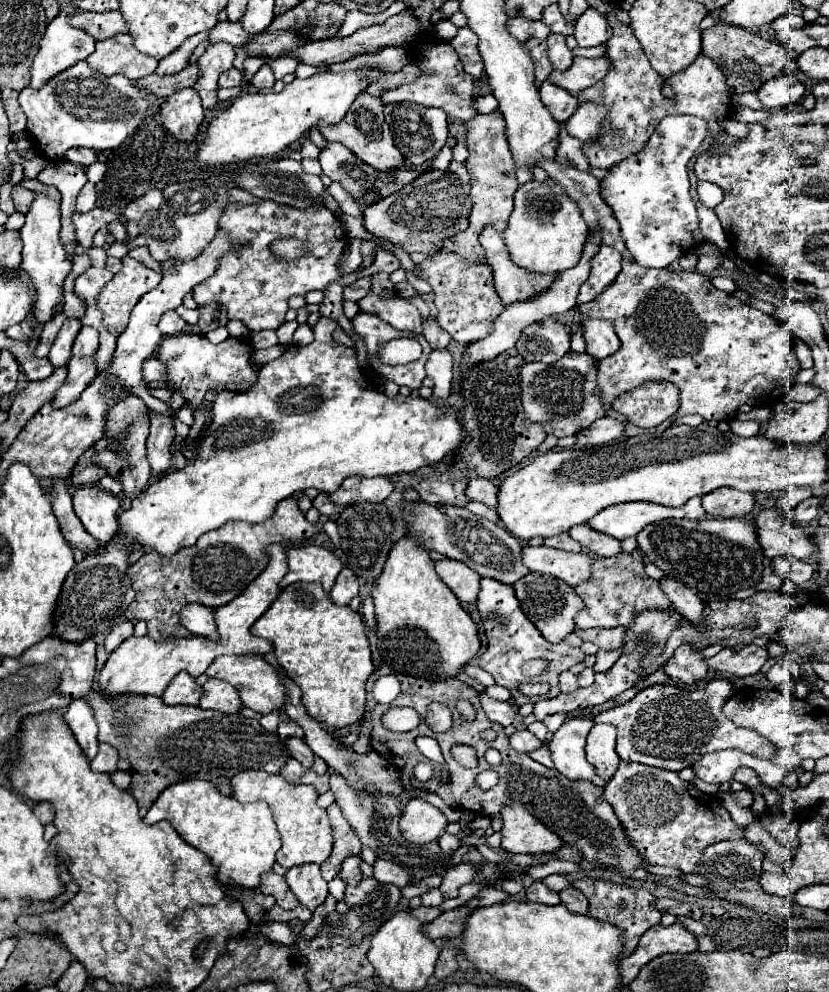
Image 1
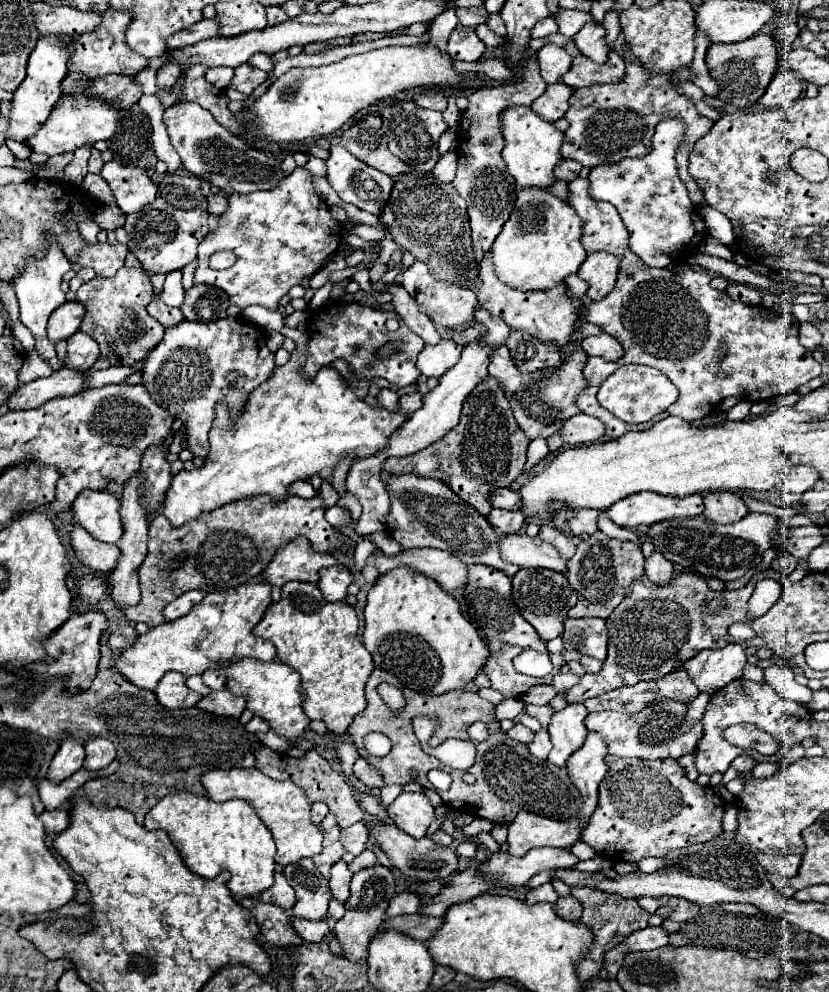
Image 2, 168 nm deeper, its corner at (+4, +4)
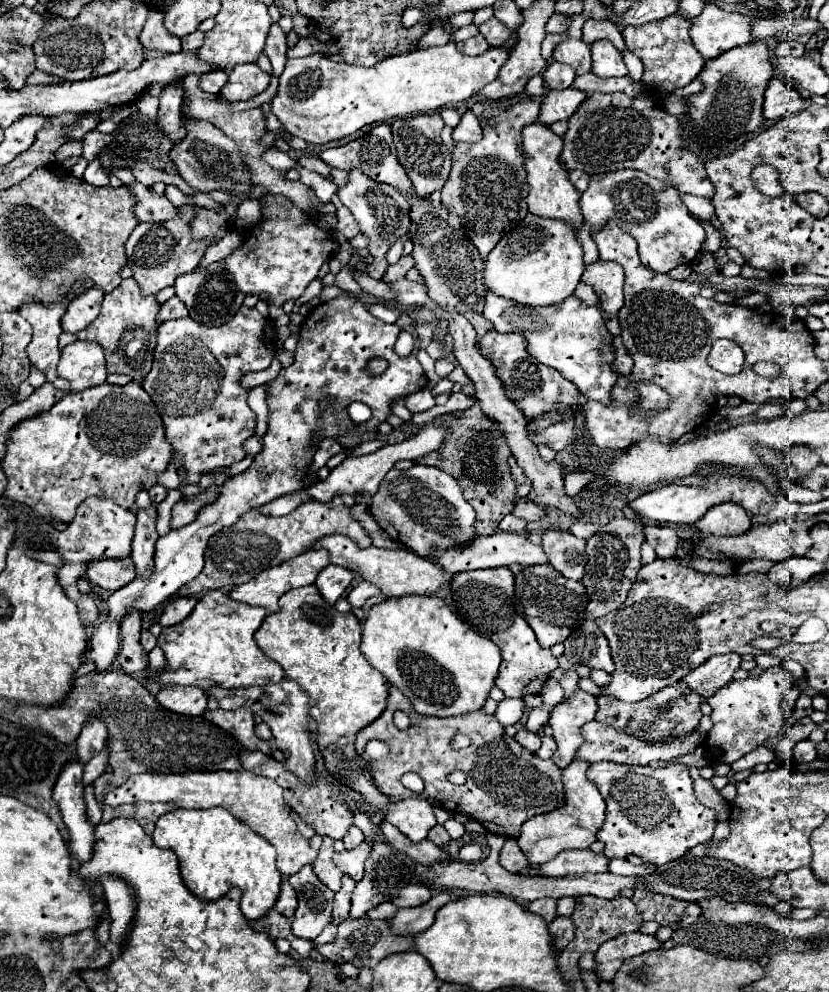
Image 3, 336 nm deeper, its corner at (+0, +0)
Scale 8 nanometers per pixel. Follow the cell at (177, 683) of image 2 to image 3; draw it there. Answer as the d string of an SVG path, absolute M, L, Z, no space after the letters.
M166 685L156 695L162 707L180 715L202 715L206 711L206 695L198 687L182 687L182 685Z

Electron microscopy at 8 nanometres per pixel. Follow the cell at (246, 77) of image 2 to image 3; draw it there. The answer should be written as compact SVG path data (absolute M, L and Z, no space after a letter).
M246 63L246 65L236 65L228 73L228 83L222 87L220 95L226 101L246 101L252 99L254 95L266 91L270 85L270 75L260 71L258 65Z

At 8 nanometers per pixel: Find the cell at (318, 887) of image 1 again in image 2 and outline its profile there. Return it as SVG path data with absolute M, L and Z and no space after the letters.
M300 859L298 863L284 867L284 877L296 891L296 905L290 915L300 919L324 919L330 901L328 881L318 873L312 859Z

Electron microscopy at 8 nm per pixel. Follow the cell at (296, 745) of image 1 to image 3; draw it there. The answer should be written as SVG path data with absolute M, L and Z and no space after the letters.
M216 709L216 711L206 711L204 717L208 721L214 721L214 725L218 725L220 729L226 729L230 735L234 735L246 749L250 751L262 751L266 755L270 755L270 747L266 741L258 739L254 735L254 714L251 709L236 709L236 711L224 711L224 709Z

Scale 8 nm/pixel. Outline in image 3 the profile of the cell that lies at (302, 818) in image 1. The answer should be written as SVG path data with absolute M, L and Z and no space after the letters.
M214 771L214 773L140 773L130 777L122 787L110 791L102 803L118 807L122 803L172 803L180 809L208 809L224 807L234 817L240 817L254 833L264 837L276 849L276 867L282 875L292 875L304 865L310 865L316 859L316 851L310 847L290 817L290 807L282 797L282 787L272 779L254 775L250 771Z

